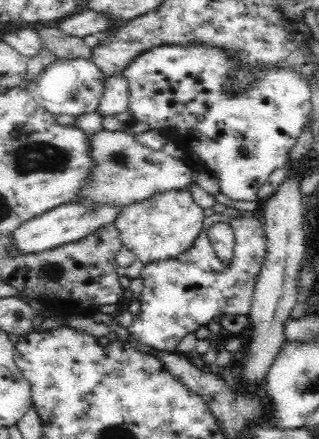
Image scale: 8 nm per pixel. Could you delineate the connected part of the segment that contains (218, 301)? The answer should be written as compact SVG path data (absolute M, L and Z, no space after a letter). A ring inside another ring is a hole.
M214 213L205 217L197 238L193 240L193 244L187 250L183 250L175 258L163 258L163 260L146 264L141 270L139 278L143 280L143 291L137 300L141 303L140 311L132 316L131 324L126 327L129 336L155 350L173 353L176 352L177 345L187 334L197 332L201 326L207 327L207 324L214 318L229 315L238 316L238 318L241 315L248 316L257 277L261 272L266 252L264 225L263 221L257 216L231 219L226 213ZM217 222L230 224L234 232L235 244L233 246L233 256L231 256L229 262L223 262L217 258L207 236L209 226Z

